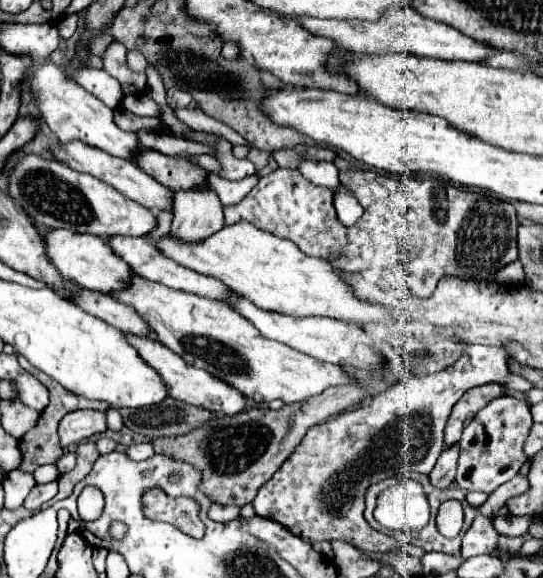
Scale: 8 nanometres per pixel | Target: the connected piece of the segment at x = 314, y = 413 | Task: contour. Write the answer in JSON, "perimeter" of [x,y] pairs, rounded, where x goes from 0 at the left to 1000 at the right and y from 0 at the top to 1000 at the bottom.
{"perimeter":[[[696,652],[667,656],[656,666],[608,670],[593,683],[527,701],[512,711],[501,711],[494,704],[468,704],[442,715],[442,721],[390,721],[372,739],[361,739],[343,753],[291,756],[280,760],[276,770],[287,784],[309,787],[324,798],[343,798],[368,811],[368,849],[383,856],[394,870],[446,877],[468,867],[486,832],[501,829],[501,822],[516,811],[523,794],[549,773],[549,766],[560,760],[564,746],[575,735],[597,732],[604,721],[615,721],[645,708],[648,701],[681,697],[681,690],[703,670],[707,659],[696,659]]]}

